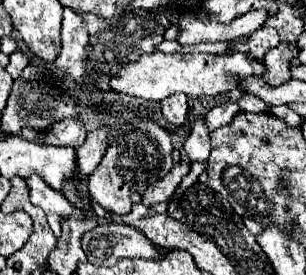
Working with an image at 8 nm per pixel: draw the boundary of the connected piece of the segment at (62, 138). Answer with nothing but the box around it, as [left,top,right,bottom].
[17,118,85,148]

